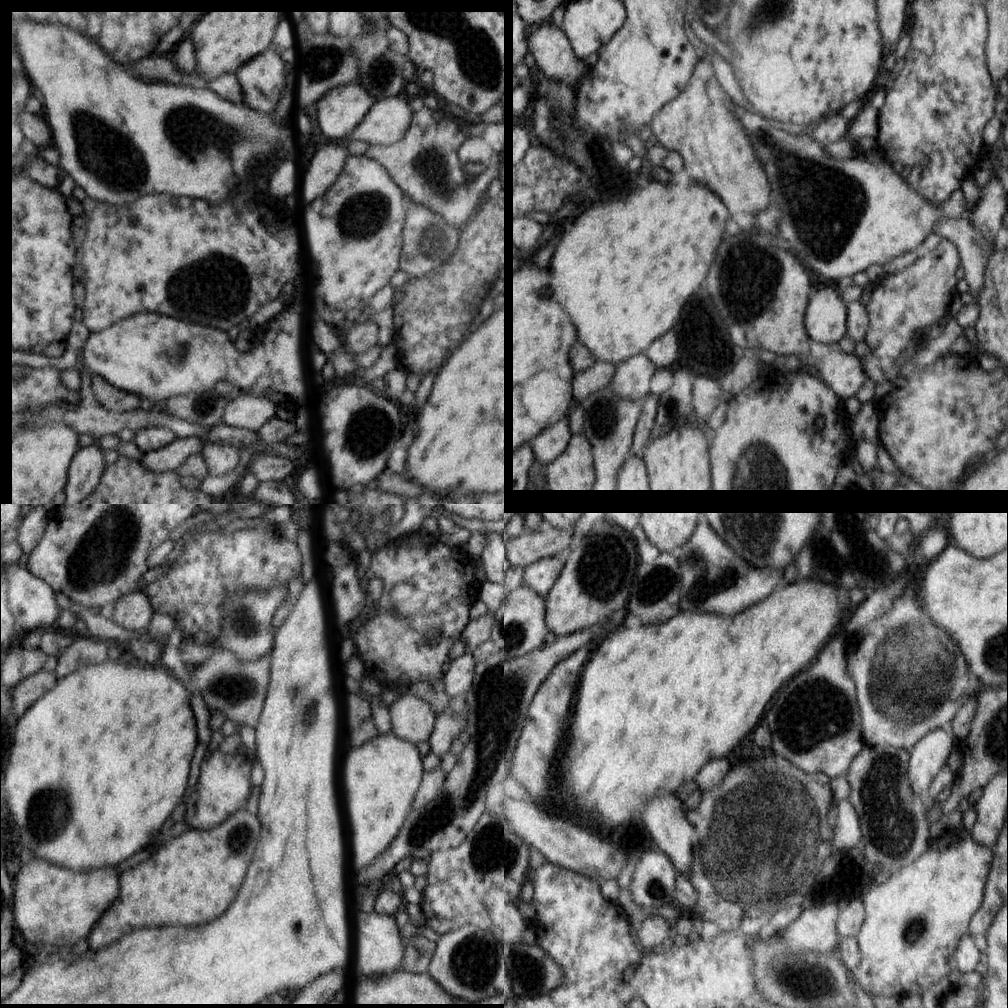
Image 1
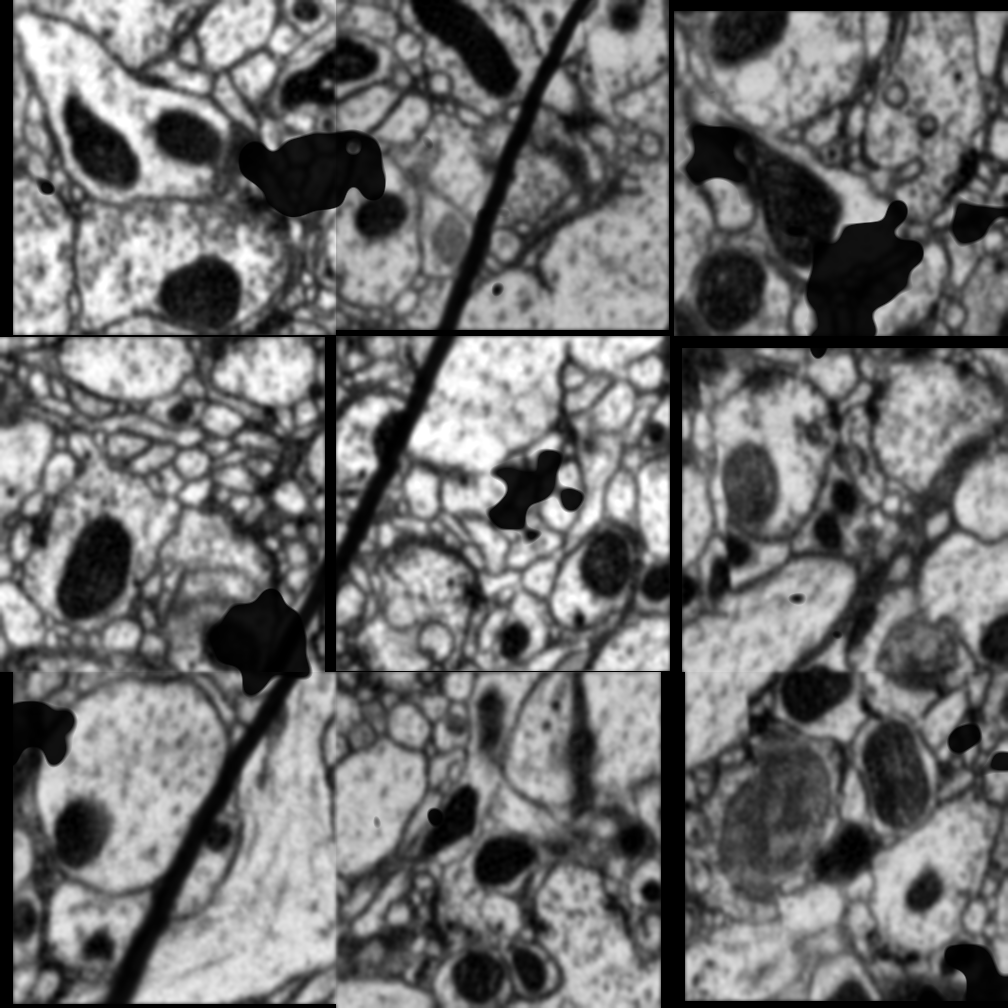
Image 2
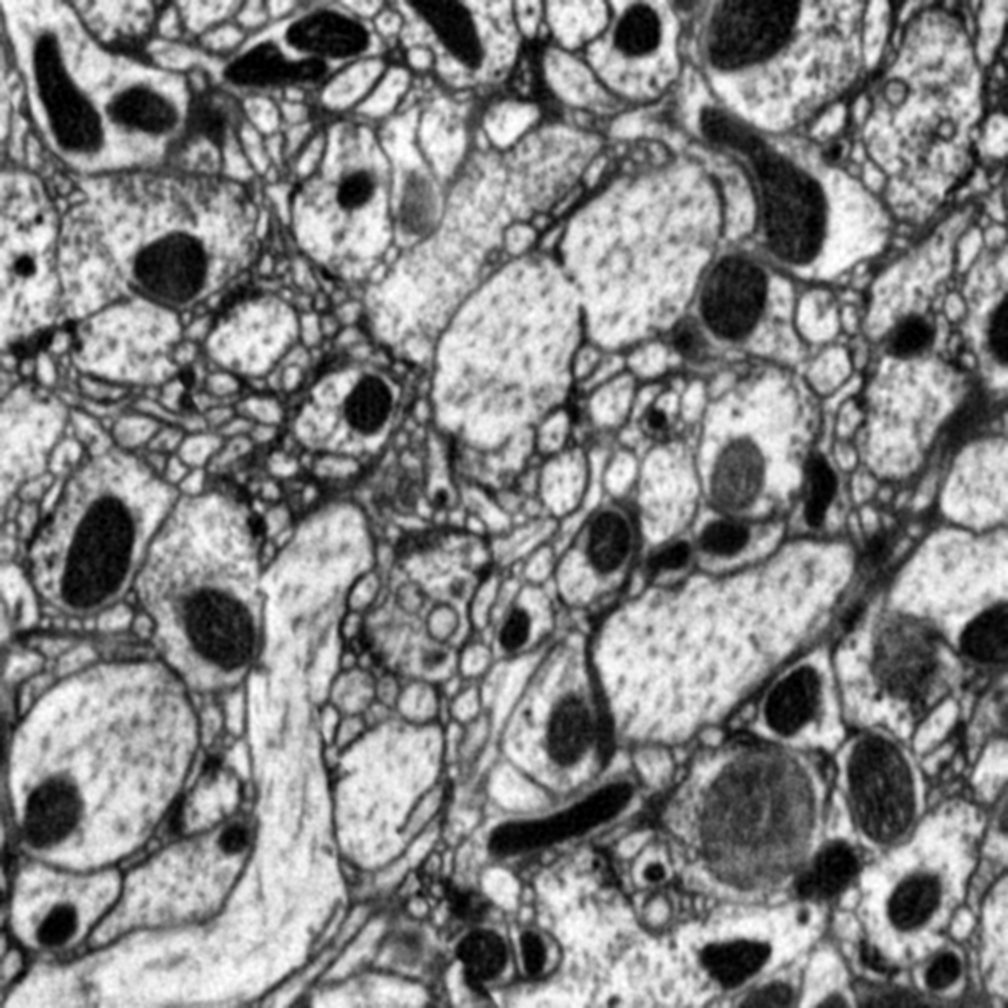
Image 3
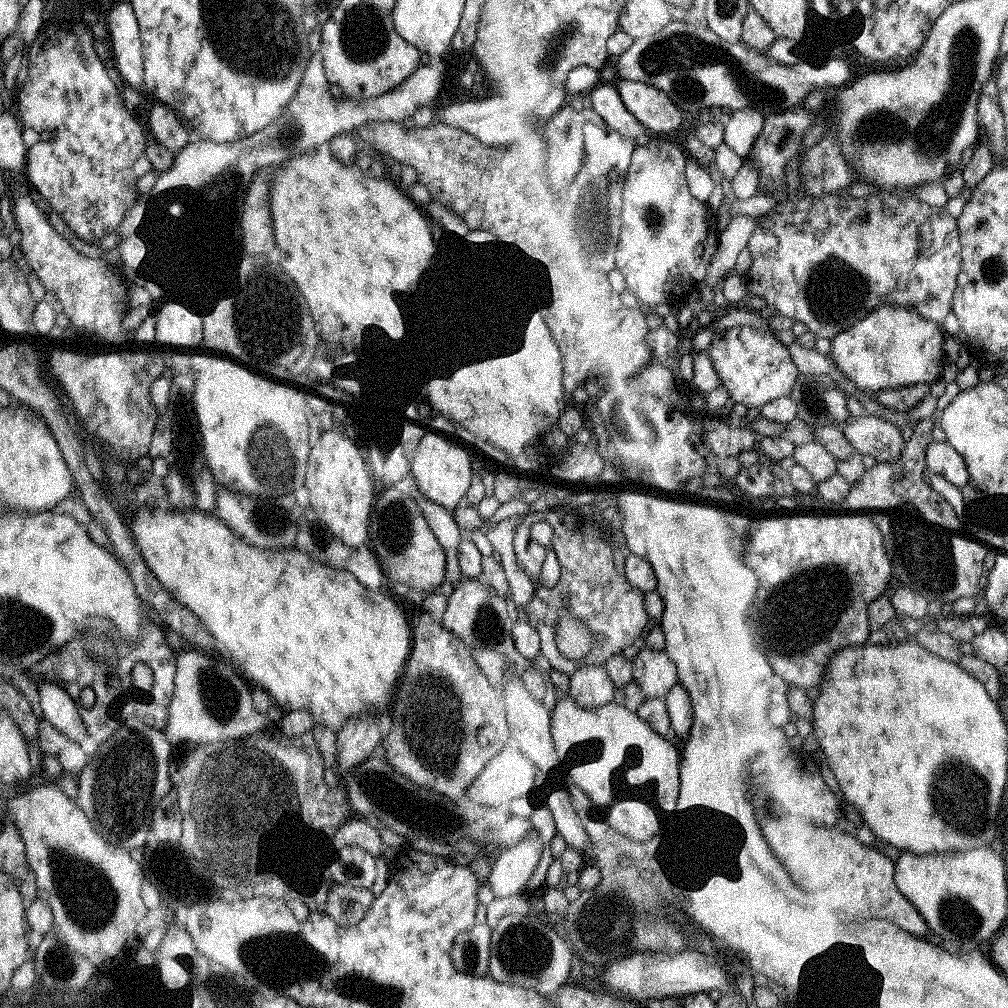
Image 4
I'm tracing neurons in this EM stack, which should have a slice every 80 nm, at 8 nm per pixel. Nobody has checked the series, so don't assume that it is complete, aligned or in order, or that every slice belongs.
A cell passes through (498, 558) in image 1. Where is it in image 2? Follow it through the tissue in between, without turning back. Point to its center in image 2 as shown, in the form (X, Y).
(494, 547)

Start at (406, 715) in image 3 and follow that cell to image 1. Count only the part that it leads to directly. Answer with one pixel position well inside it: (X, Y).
(413, 720)

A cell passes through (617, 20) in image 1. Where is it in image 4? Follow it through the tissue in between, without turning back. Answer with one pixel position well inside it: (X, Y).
(427, 19)

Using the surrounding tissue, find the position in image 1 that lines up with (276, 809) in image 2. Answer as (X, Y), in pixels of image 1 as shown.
(298, 801)

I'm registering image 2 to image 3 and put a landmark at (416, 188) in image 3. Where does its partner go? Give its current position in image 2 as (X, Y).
(441, 214)

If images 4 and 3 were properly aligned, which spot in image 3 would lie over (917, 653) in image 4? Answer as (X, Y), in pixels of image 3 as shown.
(100, 663)

